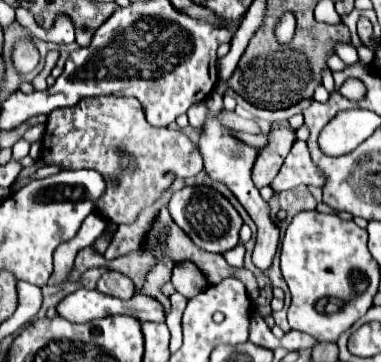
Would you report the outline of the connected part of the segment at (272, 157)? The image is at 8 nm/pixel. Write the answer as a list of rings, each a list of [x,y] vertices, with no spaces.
[[[278,128],[278,130],[270,132],[268,136],[270,136],[270,142],[266,148],[260,150],[254,170],[252,170],[252,180],[254,180],[256,188],[264,188],[264,186],[272,184],[272,180],[276,178],[284,158],[288,156],[288,152],[296,140],[294,132],[288,128]]]

